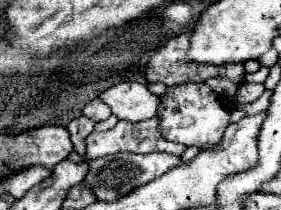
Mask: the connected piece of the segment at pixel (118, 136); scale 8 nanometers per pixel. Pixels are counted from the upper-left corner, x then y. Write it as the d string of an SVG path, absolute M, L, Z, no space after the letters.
M159 117L131 123L119 121L113 129L99 133L93 131L87 137L87 157L105 157L119 151L129 153L183 153L187 147L171 143L163 137L159 129Z

